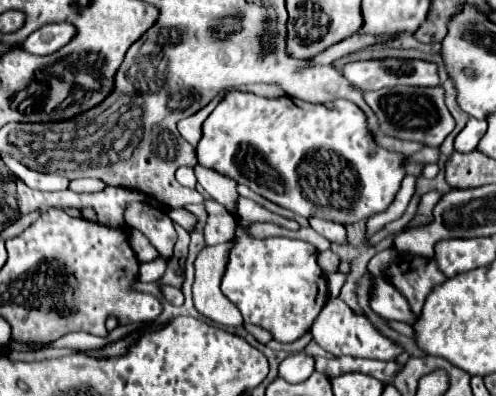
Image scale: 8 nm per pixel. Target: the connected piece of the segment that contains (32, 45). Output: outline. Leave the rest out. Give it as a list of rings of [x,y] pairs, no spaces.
[[[67,21],[51,23],[31,33],[19,47],[31,55],[51,55],[67,45],[75,35],[75,27]]]

